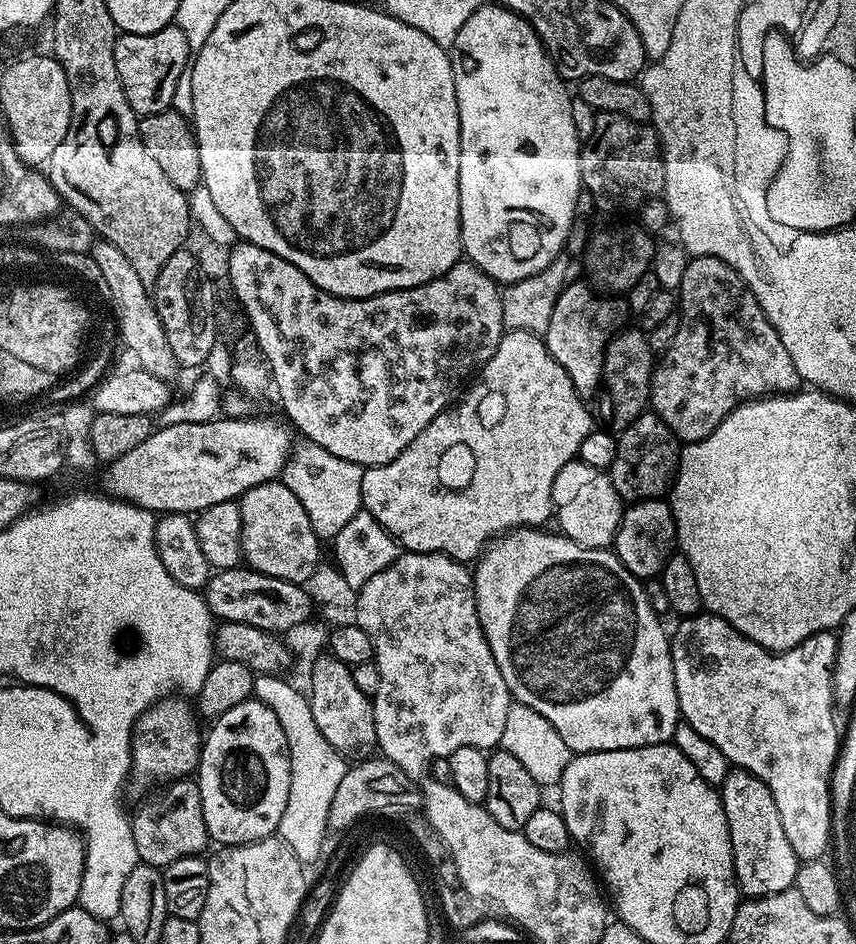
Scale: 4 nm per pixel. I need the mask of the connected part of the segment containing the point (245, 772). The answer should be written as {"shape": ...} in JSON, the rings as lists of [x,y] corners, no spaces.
{"shape":[[[253,698],[234,706],[230,710],[226,710],[226,714],[215,717],[211,724],[212,729],[209,732],[207,729],[200,746],[200,766],[198,769],[198,783],[202,794],[202,818],[206,818],[209,841],[215,842],[220,846],[249,844],[255,840],[261,840],[273,835],[282,822],[282,813],[286,811],[286,798],[290,798],[290,758],[288,757],[288,747],[286,746],[286,734],[282,734],[282,726],[278,723],[278,718],[274,718],[274,710],[270,710],[270,706],[266,706],[260,700]]]}

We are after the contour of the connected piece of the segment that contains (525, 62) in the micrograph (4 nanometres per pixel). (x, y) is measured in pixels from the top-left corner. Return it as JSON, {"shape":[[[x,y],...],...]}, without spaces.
{"shape":[[[484,2],[466,19],[466,24],[462,26],[457,40],[452,44],[450,55],[460,119],[460,161],[458,162],[460,246],[463,255],[475,268],[480,268],[484,275],[495,280],[497,285],[507,286],[546,270],[555,256],[565,251],[568,235],[572,229],[572,219],[576,217],[576,203],[582,191],[579,170],[582,142],[574,130],[574,117],[570,115],[574,96],[573,93],[568,93],[569,85],[560,77],[556,63],[552,61],[538,34],[530,26],[530,22],[523,20],[517,12],[498,6],[494,2]]]}

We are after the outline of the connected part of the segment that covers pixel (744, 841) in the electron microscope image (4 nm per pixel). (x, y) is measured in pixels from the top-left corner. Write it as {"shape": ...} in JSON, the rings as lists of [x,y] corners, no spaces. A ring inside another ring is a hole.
{"shape":[[[733,767],[719,784],[718,791],[726,810],[726,822],[730,826],[736,885],[741,893],[745,897],[755,898],[785,892],[793,887],[798,861],[786,838],[778,806],[774,806],[774,794],[770,794],[766,782],[744,768]]]}

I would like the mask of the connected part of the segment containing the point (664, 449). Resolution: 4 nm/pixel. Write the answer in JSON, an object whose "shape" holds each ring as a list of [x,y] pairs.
{"shape":[[[646,410],[619,433],[616,457],[610,469],[612,485],[621,501],[637,502],[663,497],[672,487],[678,463],[678,441],[672,431],[651,410]]]}

